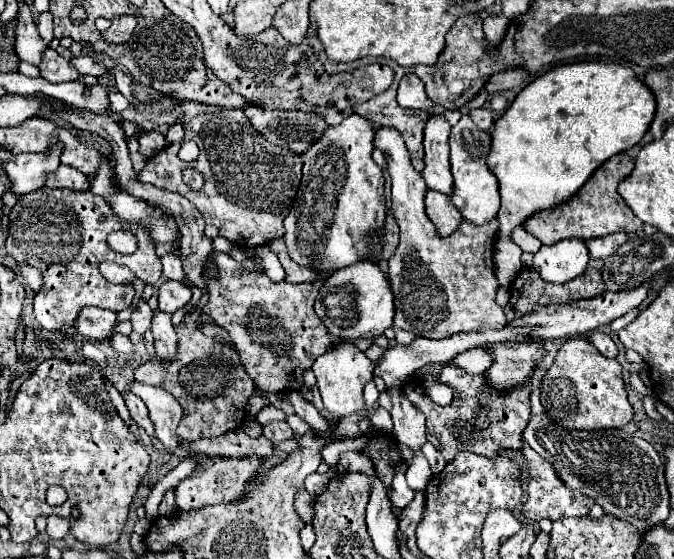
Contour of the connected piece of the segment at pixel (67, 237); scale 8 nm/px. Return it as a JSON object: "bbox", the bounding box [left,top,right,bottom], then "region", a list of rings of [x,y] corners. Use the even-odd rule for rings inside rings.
{"bbox":[6,188,162,332],"region":[[[40,188],[36,192],[24,194],[20,198],[20,202],[12,208],[10,212],[10,230],[8,230],[8,240],[6,240],[6,252],[22,264],[30,264],[34,268],[42,270],[44,276],[44,286],[42,290],[34,296],[34,316],[38,320],[38,324],[46,330],[52,332],[62,332],[68,330],[76,324],[78,312],[84,306],[98,306],[98,308],[106,308],[106,310],[114,310],[120,312],[124,308],[128,308],[134,300],[134,286],[132,284],[110,284],[104,276],[100,276],[98,272],[98,264],[104,260],[112,260],[118,264],[128,266],[144,284],[156,284],[158,278],[162,276],[162,264],[160,258],[154,252],[154,240],[148,240],[148,232],[146,228],[138,228],[138,224],[126,224],[122,220],[118,220],[118,216],[114,216],[114,210],[110,208],[110,204],[106,204],[106,200],[102,200],[102,196],[94,196],[92,192],[74,192],[74,190],[52,190],[52,188]],[[114,230],[132,230],[138,238],[138,250],[136,254],[116,254],[114,250],[108,248],[106,238],[110,232]]]}

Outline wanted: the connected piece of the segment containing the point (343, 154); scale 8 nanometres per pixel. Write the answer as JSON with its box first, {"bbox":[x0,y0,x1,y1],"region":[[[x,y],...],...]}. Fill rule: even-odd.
{"bbox":[284,114,386,274],"region":[[[352,114],[346,120],[342,120],[338,126],[330,126],[324,136],[314,142],[304,154],[304,176],[302,184],[298,188],[294,208],[284,220],[284,242],[288,246],[288,256],[292,262],[300,266],[310,268],[324,268],[328,274],[334,274],[338,268],[344,268],[348,264],[356,264],[364,258],[368,258],[368,252],[382,250],[380,246],[380,234],[378,230],[384,226],[386,218],[386,206],[384,206],[384,174],[380,166],[372,160],[374,150],[374,126],[366,122],[362,116]],[[376,232],[376,242],[362,242],[368,240],[366,234]]]}

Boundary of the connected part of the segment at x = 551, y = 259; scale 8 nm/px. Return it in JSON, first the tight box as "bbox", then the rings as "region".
{"bbox":[534,238,590,284],"region":[[[566,238],[552,246],[542,246],[534,254],[534,268],[548,282],[564,284],[586,270],[590,260],[586,242],[580,238]]]}

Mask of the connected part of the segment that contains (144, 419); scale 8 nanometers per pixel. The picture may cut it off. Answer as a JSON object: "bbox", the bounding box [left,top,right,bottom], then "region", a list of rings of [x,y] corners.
{"bbox":[124,392,154,436],"region":[[[132,392],[124,394],[124,400],[126,400],[126,406],[128,406],[128,412],[130,412],[132,420],[134,420],[140,428],[144,428],[148,436],[154,436],[154,424],[152,424],[150,418],[148,418],[146,404],[144,404],[136,394],[132,394]]]}

